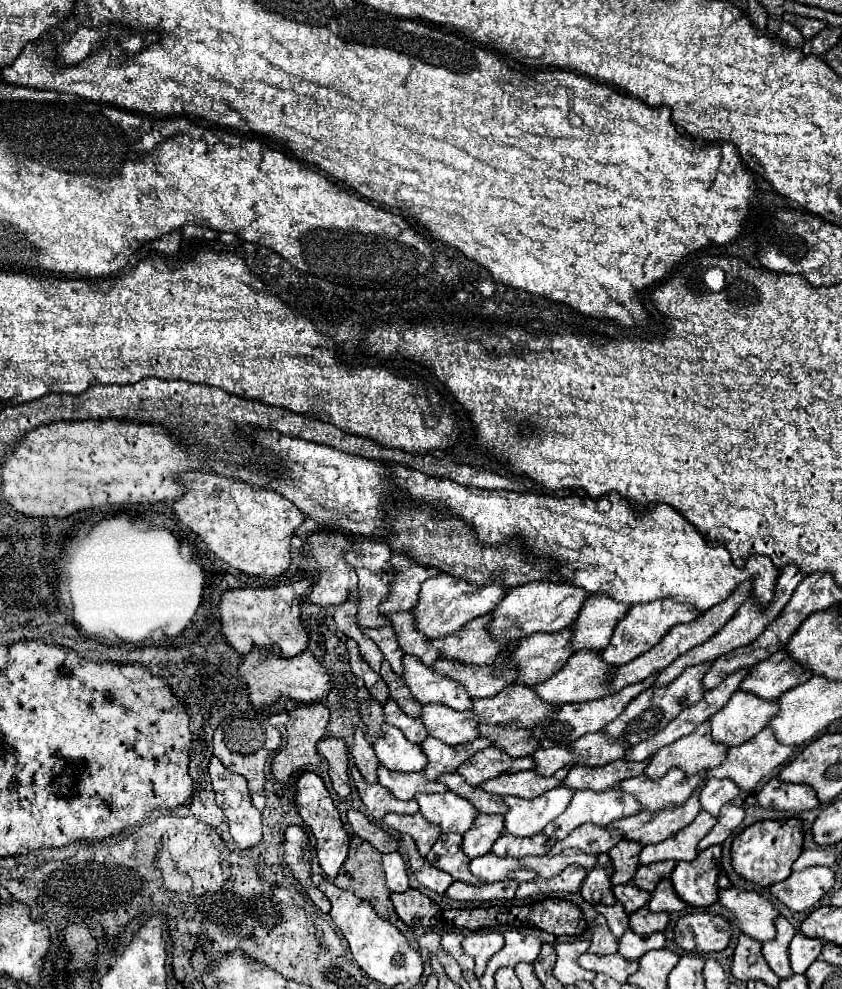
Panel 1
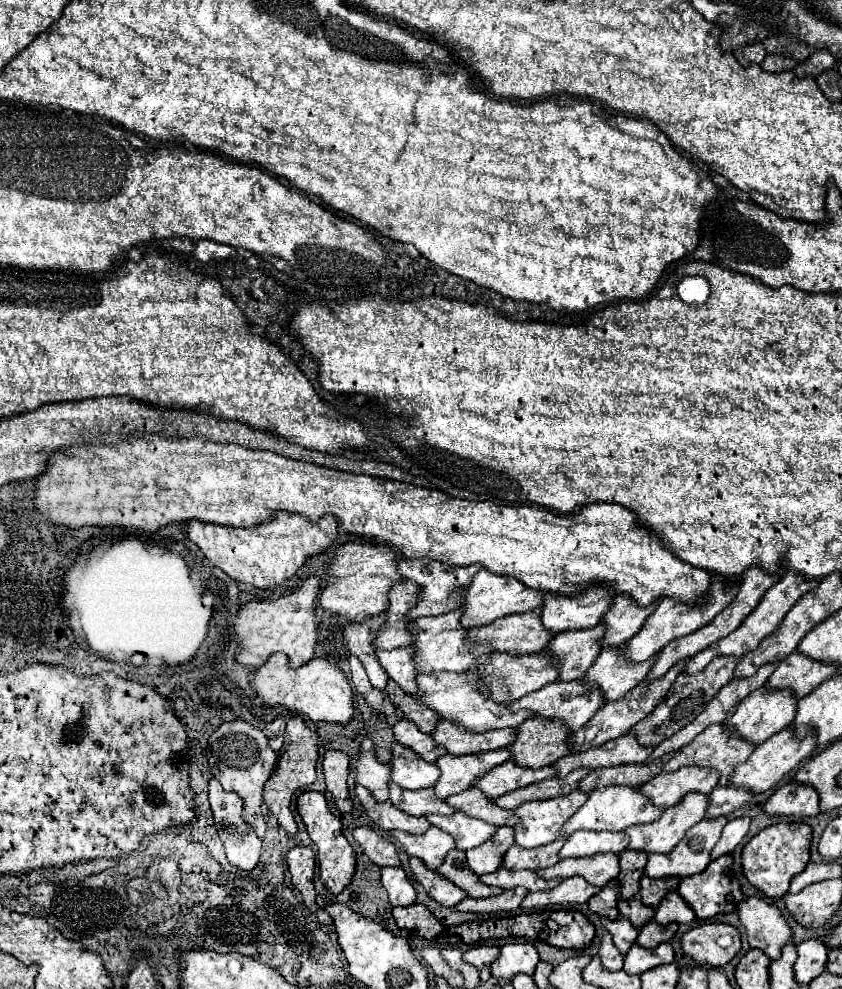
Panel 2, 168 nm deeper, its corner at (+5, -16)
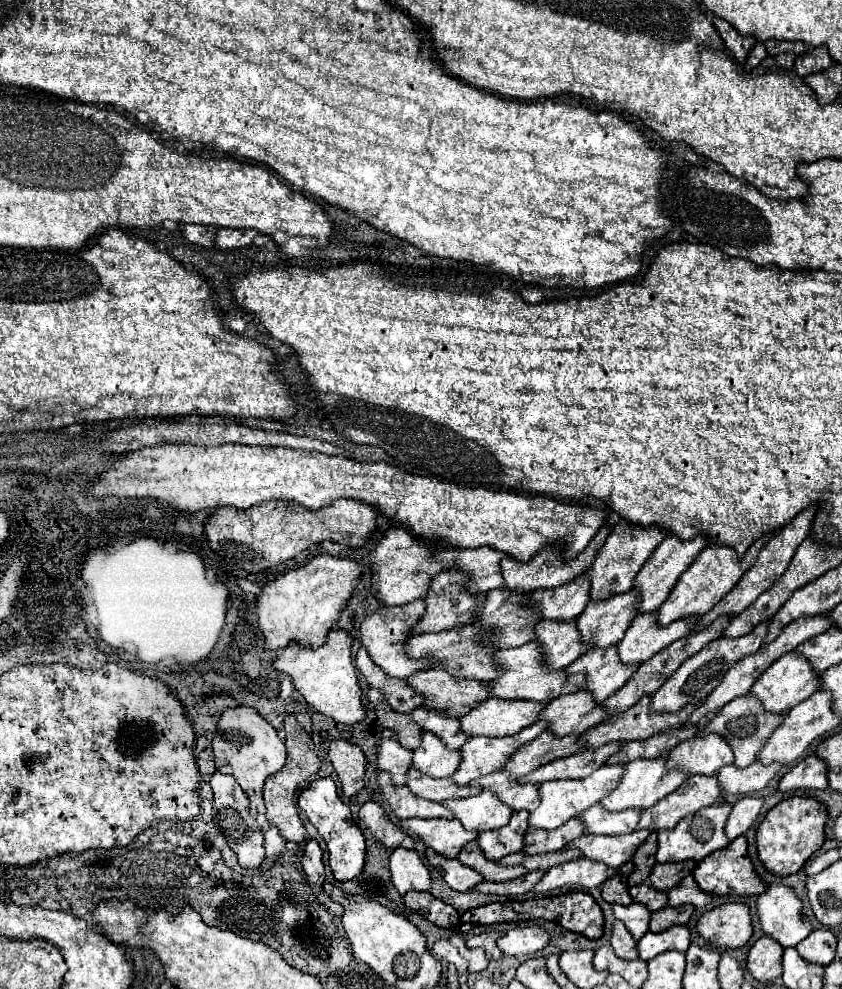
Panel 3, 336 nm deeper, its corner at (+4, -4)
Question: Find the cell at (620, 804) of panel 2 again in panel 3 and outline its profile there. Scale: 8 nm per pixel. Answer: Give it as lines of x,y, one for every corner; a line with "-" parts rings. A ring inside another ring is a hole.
667,756
661,758
653,758
653,760
633,760
629,764
623,766
623,776
617,782
617,786
601,800
601,806
609,812
621,812
621,810
629,810
629,808
651,808
655,806
661,798
669,796
671,792
675,792
683,782
685,782
685,774
683,772
665,772
665,760

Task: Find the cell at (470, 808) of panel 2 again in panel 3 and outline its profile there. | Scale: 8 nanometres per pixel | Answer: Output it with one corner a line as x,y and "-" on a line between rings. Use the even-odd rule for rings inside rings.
503,770
493,772
489,776
483,776
483,778
477,778
477,780
469,782
469,786
491,790
503,804
507,804
515,812
517,810
529,810
531,812
533,808
537,808
539,786
535,786
535,784
517,784
517,780
513,780

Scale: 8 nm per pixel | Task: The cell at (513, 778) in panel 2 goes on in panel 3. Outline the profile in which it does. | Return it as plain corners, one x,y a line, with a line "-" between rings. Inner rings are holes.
543,730
535,740
529,744
523,744
515,754
509,756
509,760
503,764
503,770
509,772
511,778
521,778
527,772
537,770
543,764
549,764
549,760
565,758
577,752
577,738
555,738
549,736
547,730

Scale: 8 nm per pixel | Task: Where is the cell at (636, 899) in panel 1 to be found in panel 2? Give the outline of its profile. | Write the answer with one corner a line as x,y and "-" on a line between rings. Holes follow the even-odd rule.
630,898
630,900
620,900
618,902
618,910
622,916
626,916
636,928
642,928
644,924
648,924
656,910
654,908
648,908
646,904
642,904
640,898

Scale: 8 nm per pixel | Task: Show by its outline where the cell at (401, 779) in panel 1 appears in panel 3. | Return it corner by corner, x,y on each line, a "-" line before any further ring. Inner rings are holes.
413,768
409,770
409,776
407,776
407,788
415,796
427,798
427,800
433,800
433,802
441,802
441,800
447,800
447,798
475,796
475,794
481,792
481,788
457,786
457,784
453,784
451,778
429,778
429,776
421,776

